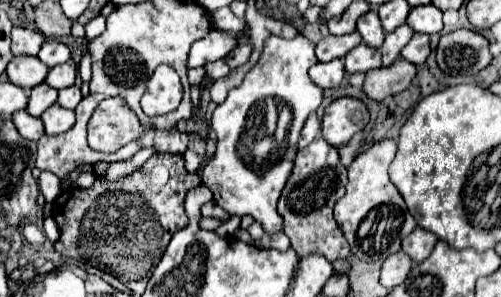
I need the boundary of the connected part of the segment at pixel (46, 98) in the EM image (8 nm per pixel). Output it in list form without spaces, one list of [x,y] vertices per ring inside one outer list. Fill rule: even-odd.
[[[39,84],[39,86],[31,88],[31,92],[29,92],[27,112],[31,116],[41,116],[55,102],[57,102],[57,90],[51,88],[51,86],[47,86],[47,84]]]

